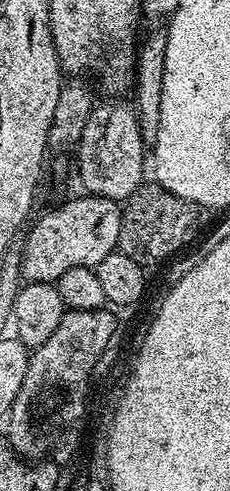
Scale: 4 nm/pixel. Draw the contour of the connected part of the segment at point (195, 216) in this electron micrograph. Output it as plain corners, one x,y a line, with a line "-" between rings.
154,180
144,181
127,198
122,212
118,251
136,260
144,268
150,268
189,245
206,228
210,218
213,218
212,211
203,205
173,196

